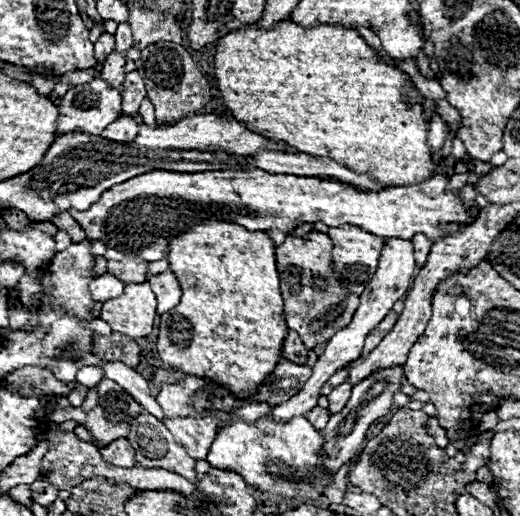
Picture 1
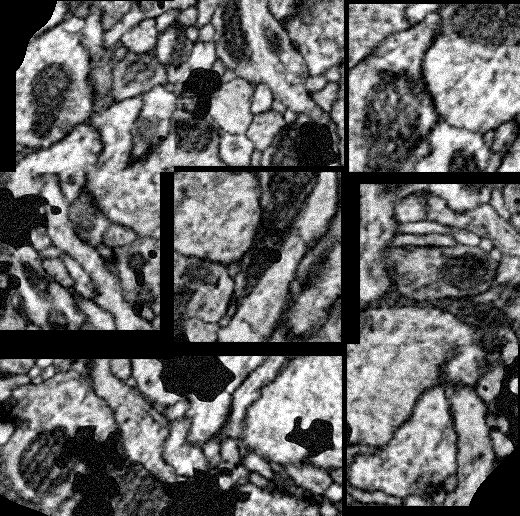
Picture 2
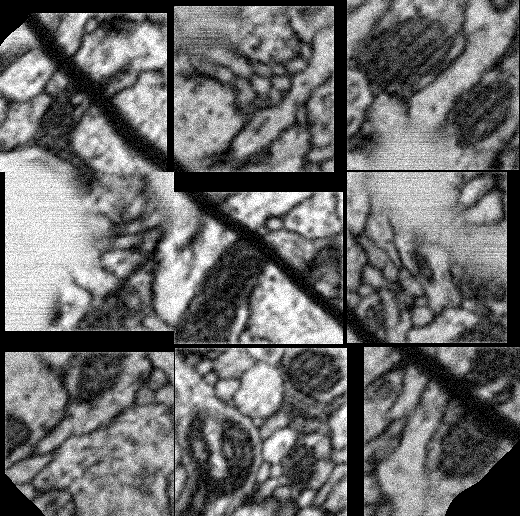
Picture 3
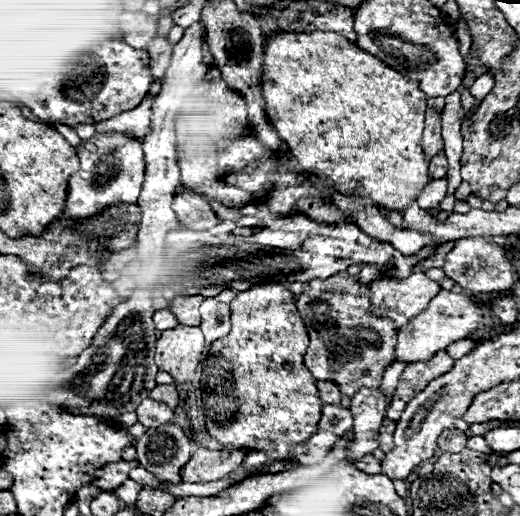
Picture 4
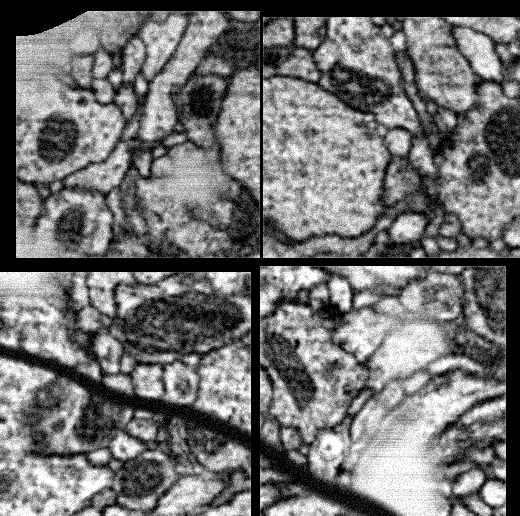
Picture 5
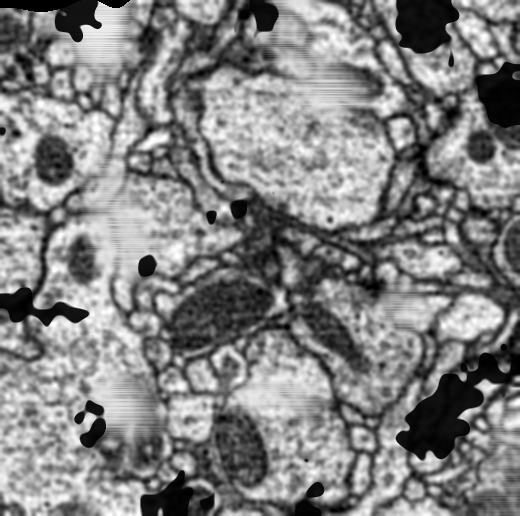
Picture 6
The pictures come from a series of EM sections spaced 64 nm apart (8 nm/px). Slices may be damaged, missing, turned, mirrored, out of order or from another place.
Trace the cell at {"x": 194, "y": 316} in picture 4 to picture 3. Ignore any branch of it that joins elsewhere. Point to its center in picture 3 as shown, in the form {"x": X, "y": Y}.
{"x": 234, "y": 362}

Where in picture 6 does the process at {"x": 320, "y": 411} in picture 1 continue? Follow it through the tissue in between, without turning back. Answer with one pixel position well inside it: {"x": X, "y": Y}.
{"x": 414, "y": 490}

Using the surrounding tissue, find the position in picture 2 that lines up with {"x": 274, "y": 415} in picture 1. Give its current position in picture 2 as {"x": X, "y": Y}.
{"x": 57, "y": 190}

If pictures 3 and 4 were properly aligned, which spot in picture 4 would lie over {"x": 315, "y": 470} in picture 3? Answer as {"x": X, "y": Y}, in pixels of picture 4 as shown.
{"x": 160, "y": 467}

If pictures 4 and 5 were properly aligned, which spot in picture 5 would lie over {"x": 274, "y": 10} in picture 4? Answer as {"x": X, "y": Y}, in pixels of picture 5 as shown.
{"x": 242, "y": 58}

